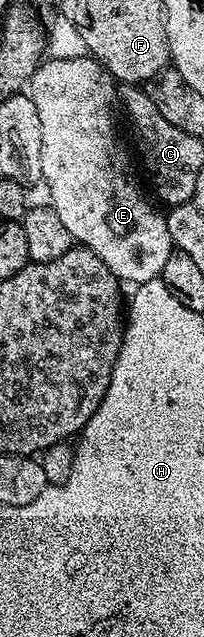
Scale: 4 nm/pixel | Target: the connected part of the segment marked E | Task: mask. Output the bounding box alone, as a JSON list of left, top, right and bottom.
[30,55,174,286]

